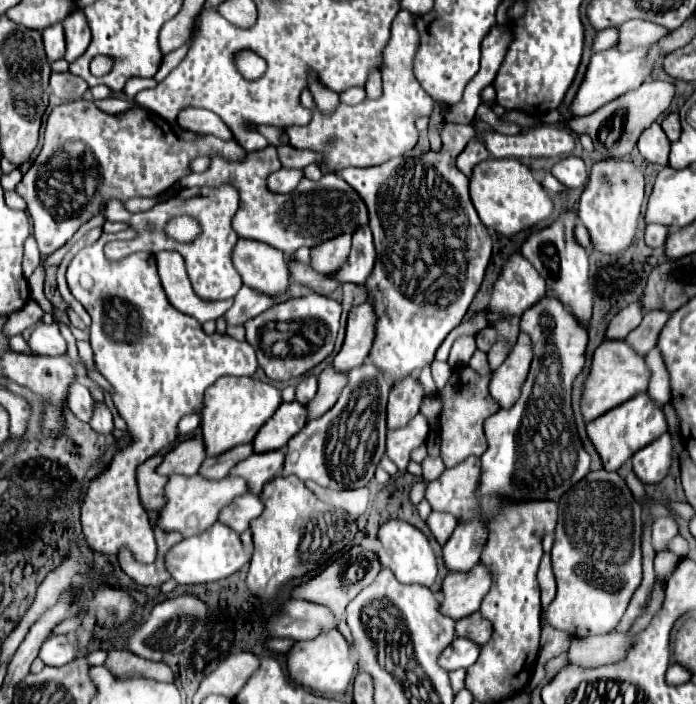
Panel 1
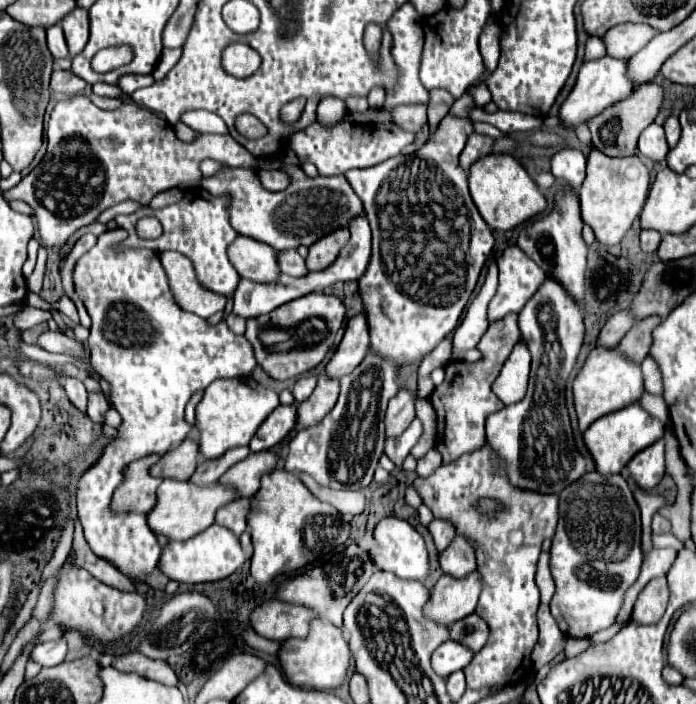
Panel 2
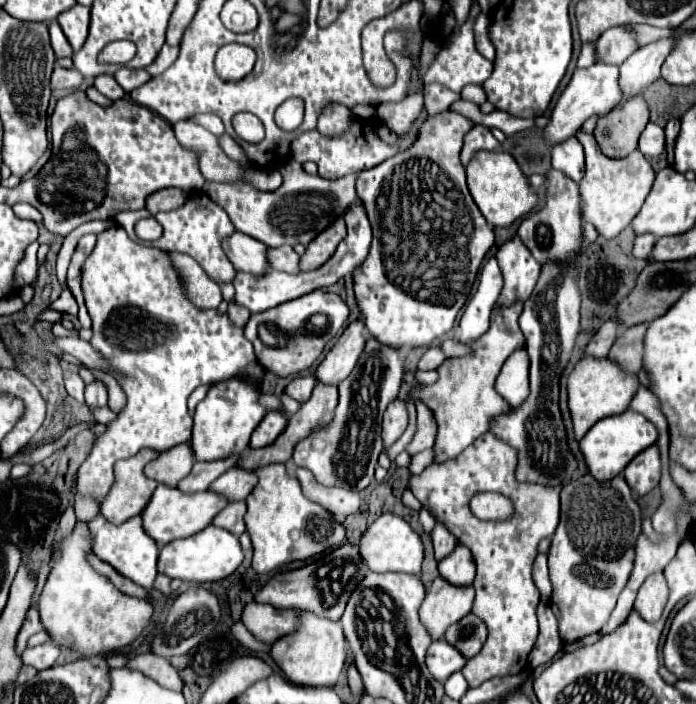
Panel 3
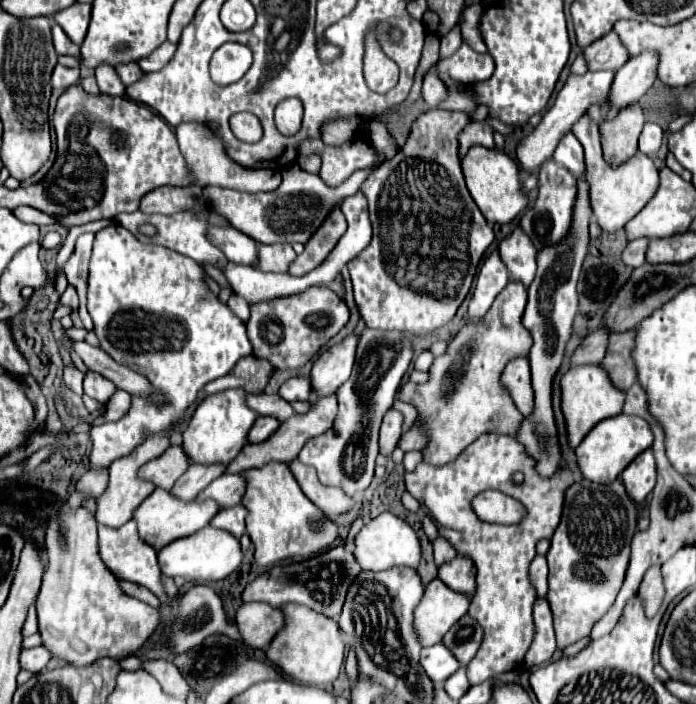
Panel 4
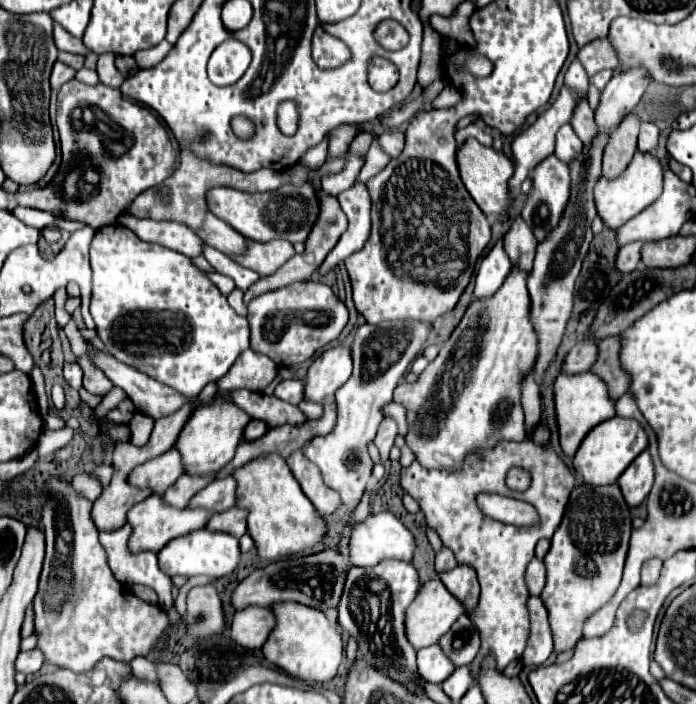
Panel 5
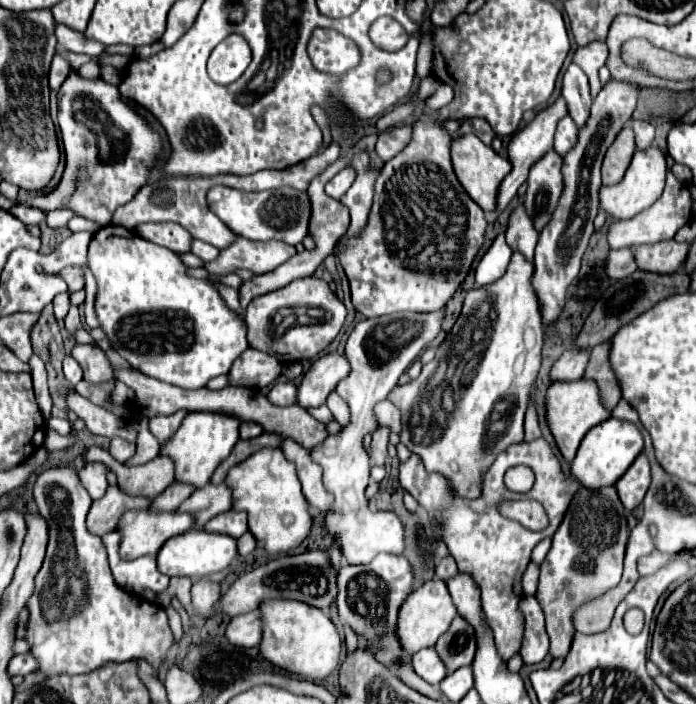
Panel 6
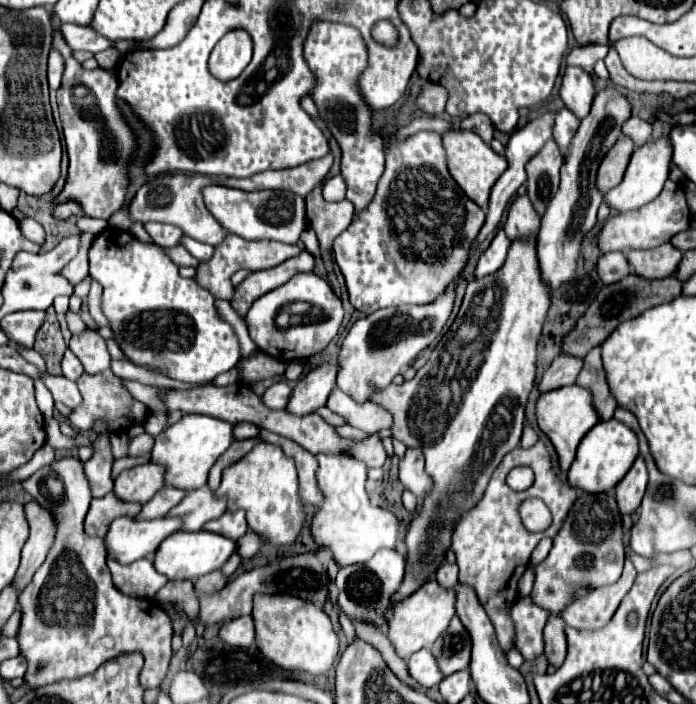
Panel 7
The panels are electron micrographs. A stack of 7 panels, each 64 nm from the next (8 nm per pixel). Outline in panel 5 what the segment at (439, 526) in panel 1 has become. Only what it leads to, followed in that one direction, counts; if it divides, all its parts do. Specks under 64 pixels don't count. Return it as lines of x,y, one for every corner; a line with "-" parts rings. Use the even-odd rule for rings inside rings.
442,548
442,552
436,554
436,572
442,574
442,572
452,570
452,568
456,568
456,558
448,548

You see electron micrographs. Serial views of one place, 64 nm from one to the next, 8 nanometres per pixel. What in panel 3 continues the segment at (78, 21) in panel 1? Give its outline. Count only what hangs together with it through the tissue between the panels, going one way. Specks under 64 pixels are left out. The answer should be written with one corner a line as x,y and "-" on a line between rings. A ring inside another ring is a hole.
76,4
72,6
72,10
66,10
60,18
58,24
62,26
68,42
74,46
74,50
78,52
82,48
82,44
86,42
88,36
88,24
90,24
90,8

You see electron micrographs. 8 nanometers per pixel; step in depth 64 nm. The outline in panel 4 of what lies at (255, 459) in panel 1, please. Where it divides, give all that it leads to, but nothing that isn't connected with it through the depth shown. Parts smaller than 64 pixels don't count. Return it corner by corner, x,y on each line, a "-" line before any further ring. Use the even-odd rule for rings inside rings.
222,474
214,482
210,482
196,496
196,500
204,502
204,500
212,498
214,502
218,502
220,508
232,508
232,506
240,504
244,488
246,488
246,480
240,474

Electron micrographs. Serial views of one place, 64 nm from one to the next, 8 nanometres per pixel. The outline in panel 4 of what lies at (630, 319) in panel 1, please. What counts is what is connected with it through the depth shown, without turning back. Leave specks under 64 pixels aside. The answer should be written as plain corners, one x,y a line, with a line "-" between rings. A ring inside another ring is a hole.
598,328
594,334
588,334
582,340
582,344
574,350
572,366
600,364
606,354
606,342
608,342
608,332
604,328

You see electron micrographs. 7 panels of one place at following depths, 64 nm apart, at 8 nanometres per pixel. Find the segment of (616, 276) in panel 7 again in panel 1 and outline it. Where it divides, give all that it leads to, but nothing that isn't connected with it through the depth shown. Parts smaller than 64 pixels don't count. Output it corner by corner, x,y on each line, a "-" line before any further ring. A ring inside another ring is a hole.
648,224
646,230
644,230
644,242
646,242
646,246
660,248
666,242
668,232
670,230
664,228
664,226
660,226
660,224

